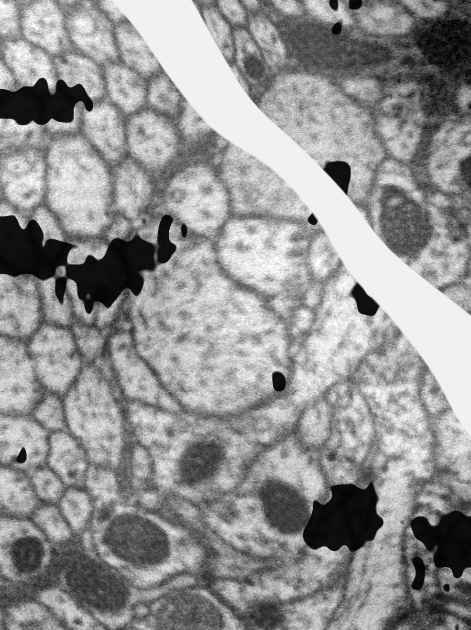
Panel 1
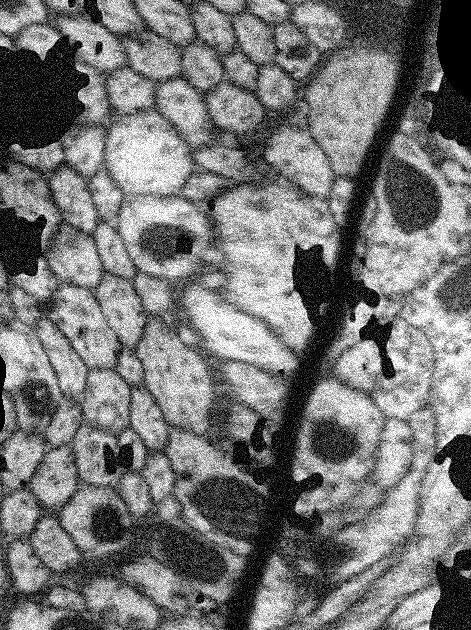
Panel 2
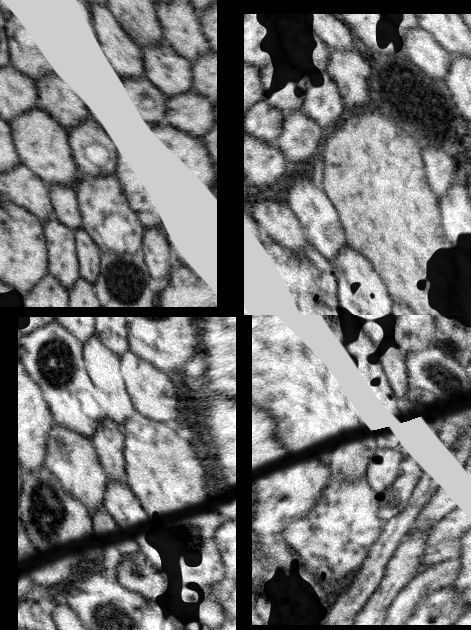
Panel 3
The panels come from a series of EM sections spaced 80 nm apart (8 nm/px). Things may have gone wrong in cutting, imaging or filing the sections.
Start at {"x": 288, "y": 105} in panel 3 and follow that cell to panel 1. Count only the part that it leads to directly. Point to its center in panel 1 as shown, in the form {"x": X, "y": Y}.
{"x": 220, "y": 35}

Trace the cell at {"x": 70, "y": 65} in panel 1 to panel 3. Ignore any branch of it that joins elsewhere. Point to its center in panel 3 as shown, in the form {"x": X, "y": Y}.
{"x": 142, "y": 99}

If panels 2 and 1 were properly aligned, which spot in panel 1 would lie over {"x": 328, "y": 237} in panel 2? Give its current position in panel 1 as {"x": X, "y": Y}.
{"x": 208, "y": 285}

